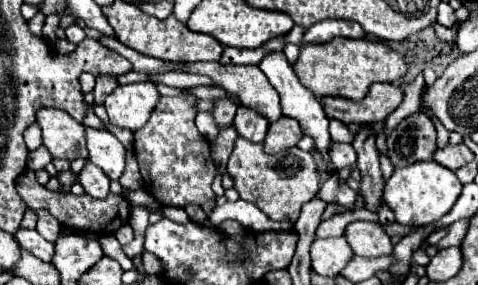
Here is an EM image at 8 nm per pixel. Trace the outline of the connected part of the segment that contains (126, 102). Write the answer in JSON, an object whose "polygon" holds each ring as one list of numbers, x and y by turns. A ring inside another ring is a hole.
{"polygon":[[132,83,116,87,106,97,106,111,112,125,136,131,146,125,150,113,158,103,160,93,156,91,154,83]]}

